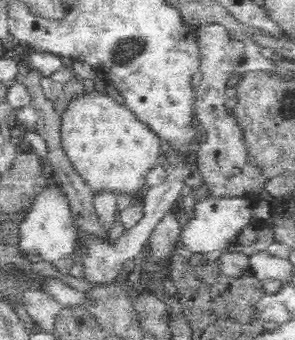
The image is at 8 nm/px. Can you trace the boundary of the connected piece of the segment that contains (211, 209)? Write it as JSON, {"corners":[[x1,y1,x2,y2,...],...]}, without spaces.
{"corners":[[206,195,197,198,193,207,193,218,181,228,181,242,194,254,208,254,223,250,230,245,231,240,237,239,240,231,252,225,253,205,255,198,249,197,216,197]]}

